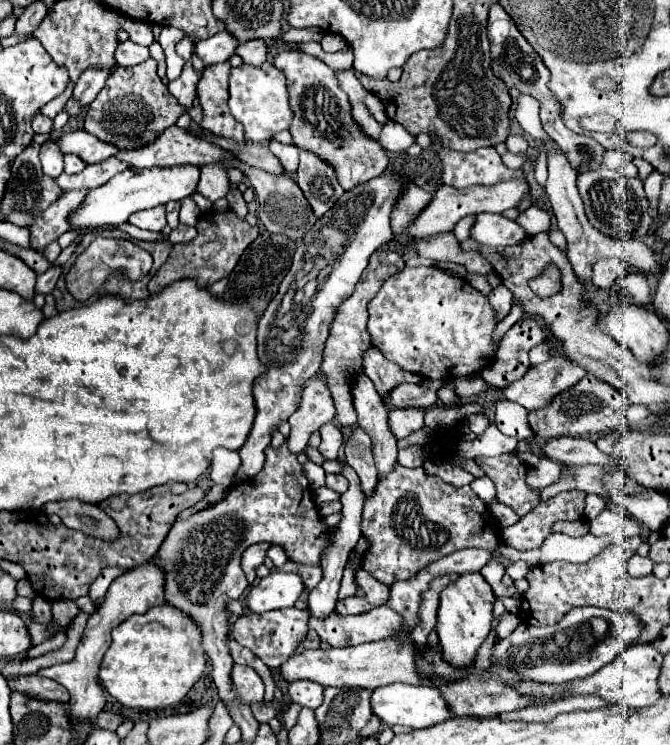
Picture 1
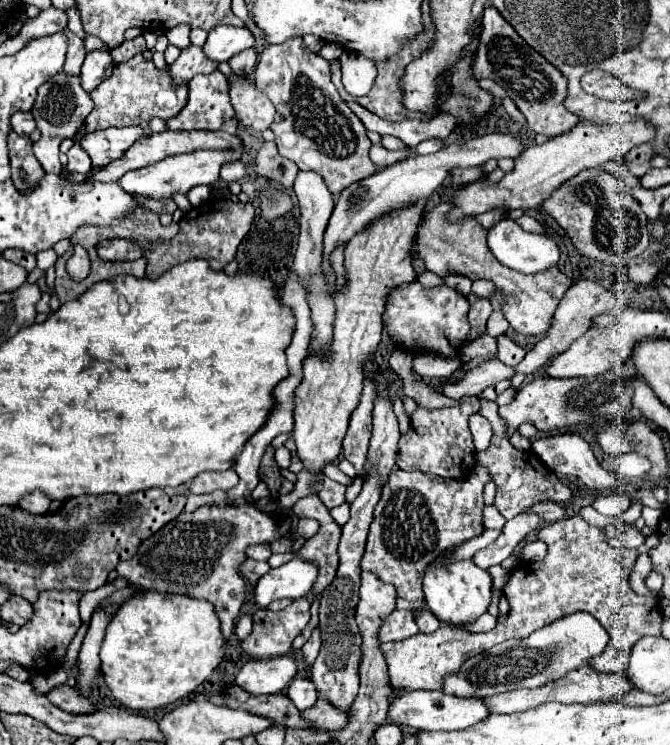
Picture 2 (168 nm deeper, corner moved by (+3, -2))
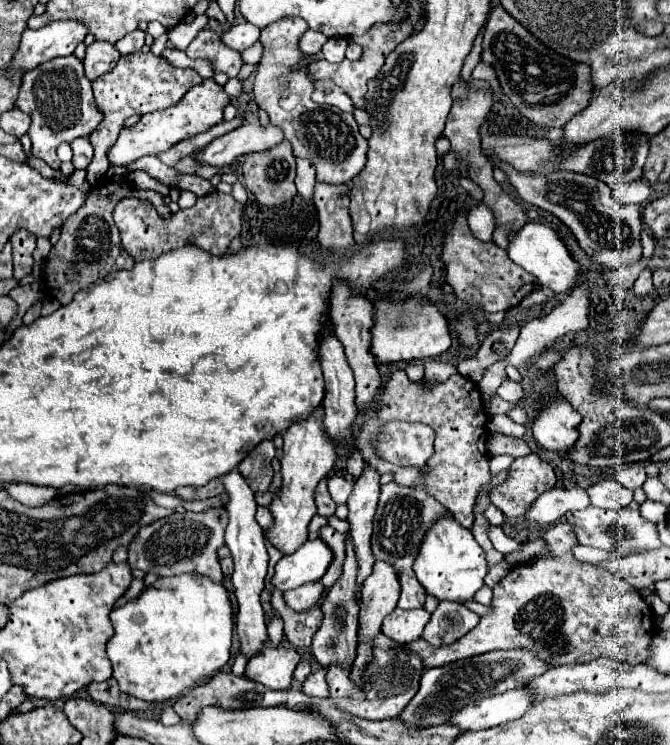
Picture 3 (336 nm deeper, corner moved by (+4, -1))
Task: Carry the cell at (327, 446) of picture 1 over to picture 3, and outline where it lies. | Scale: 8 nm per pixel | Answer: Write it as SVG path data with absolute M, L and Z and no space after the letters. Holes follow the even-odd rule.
M331 476L327 482L327 488L329 488L329 494L335 500L335 504L347 504L347 498L353 490L353 482L345 480L343 476Z

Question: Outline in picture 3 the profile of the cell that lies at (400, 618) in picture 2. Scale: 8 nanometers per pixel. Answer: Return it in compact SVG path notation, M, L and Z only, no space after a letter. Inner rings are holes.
M395 608L385 620L383 620L383 634L397 640L397 642L403 642L403 644L409 644L409 642L415 642L421 638L423 634L423 628L425 624L429 622L429 612L427 610L401 610L401 608Z

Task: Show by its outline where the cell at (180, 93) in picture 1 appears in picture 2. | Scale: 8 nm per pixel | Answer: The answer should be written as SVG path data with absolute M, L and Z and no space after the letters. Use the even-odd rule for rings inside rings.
M186 47L182 49L182 55L170 65L170 77L176 85L186 85L194 75L198 73L212 73L216 71L218 63L210 61L200 47Z

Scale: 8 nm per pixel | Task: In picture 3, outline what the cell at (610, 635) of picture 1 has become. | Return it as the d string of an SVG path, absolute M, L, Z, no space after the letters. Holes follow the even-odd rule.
M497 650L481 656L457 660L439 668L429 668L423 672L419 690L409 700L409 704L397 716L407 728L429 728L445 724L455 712L483 700L485 696L501 694L509 688L519 688L519 684L529 684L533 678L547 672L549 666L543 660L537 660L531 652L525 650Z

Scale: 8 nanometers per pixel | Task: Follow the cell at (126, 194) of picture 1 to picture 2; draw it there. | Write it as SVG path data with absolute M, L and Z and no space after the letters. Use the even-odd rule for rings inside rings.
M198 151L186 155L166 157L154 165L142 167L138 171L130 171L118 179L118 185L130 195L142 195L146 199L172 199L174 193L188 193L196 185L214 185L220 179L220 167L226 161L240 159L240 153L214 153L214 151Z

